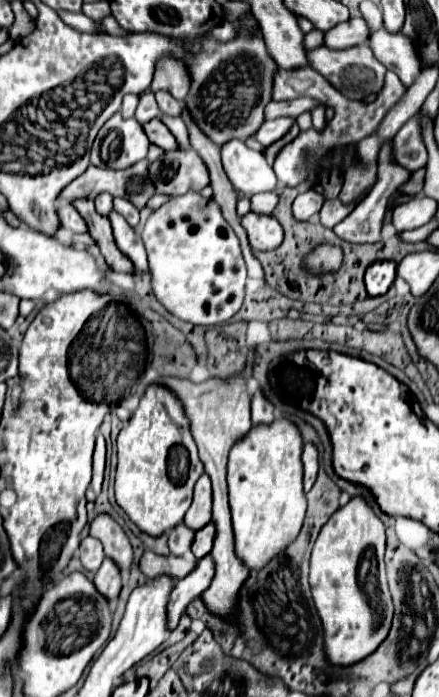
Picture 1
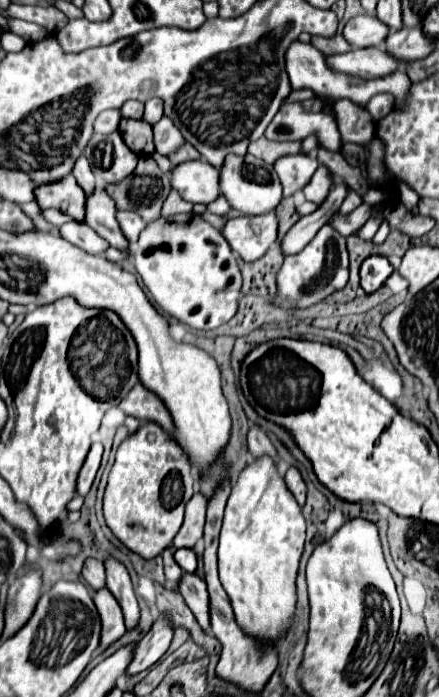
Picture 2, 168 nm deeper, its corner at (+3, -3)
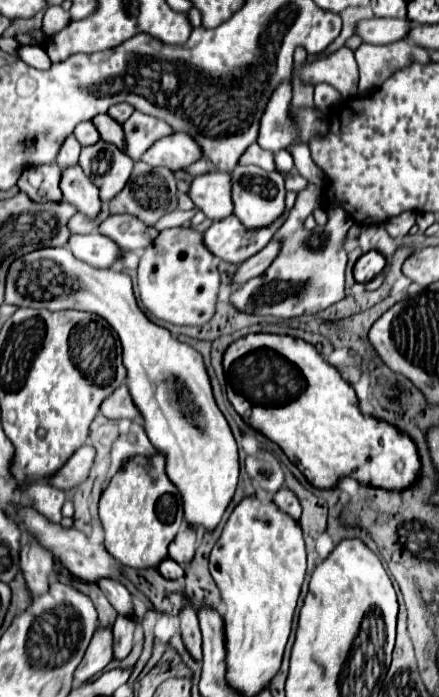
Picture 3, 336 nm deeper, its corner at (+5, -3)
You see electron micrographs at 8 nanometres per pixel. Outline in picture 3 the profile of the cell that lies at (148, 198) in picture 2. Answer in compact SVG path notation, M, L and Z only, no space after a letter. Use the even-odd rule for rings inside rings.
M139 160L135 164L135 174L129 178L121 194L117 194L109 202L109 208L113 214L131 214L141 222L145 222L147 226L153 226L161 216L177 208L177 182L173 172L169 168L153 168Z

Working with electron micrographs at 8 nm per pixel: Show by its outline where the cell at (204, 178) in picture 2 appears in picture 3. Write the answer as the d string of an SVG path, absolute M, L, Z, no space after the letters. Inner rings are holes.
M215 170L203 176L195 176L189 196L195 206L211 220L223 220L233 214L231 174Z

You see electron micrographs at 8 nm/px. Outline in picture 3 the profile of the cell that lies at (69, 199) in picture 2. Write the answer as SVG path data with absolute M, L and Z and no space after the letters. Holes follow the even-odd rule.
M53 164L29 166L19 176L19 190L27 192L31 200L61 200L61 168Z

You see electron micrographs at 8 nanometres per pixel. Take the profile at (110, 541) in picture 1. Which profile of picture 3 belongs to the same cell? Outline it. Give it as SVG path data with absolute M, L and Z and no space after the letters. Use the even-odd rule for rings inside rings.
M117 616L113 626L113 660L123 660L129 656L133 646L135 626L137 624L127 616Z

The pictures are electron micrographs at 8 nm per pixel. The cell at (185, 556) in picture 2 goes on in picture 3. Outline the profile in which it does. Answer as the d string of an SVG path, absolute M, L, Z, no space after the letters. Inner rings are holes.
M165 558L165 560L159 564L157 570L159 570L159 574L161 574L163 578L167 578L167 580L177 580L177 578L183 578L183 576L185 576L183 568L177 566L177 564L173 564L173 560L169 560L169 558Z

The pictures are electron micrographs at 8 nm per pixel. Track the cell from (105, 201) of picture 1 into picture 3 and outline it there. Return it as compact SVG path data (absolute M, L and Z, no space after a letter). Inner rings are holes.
M69 136L69 138L65 138L65 144L59 148L59 154L57 154L55 162L61 168L65 168L65 164L77 164L79 152L81 152L81 146L77 144L77 140L73 140L73 136Z

